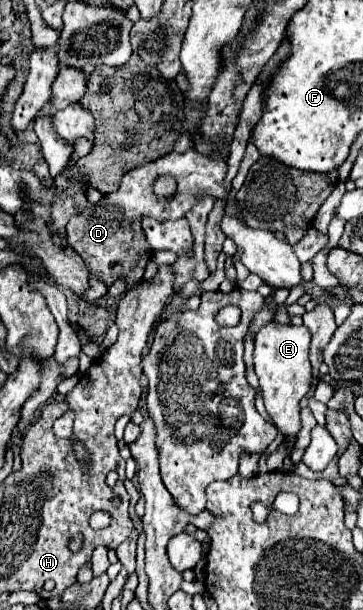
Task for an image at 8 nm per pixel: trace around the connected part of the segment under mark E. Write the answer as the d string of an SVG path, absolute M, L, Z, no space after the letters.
M277 321L267 323L255 337L253 351L253 367L259 377L259 385L263 391L263 401L267 413L273 417L273 423L285 435L297 435L301 429L299 419L299 401L307 395L311 387L311 365L309 365L309 329L281 325Z

